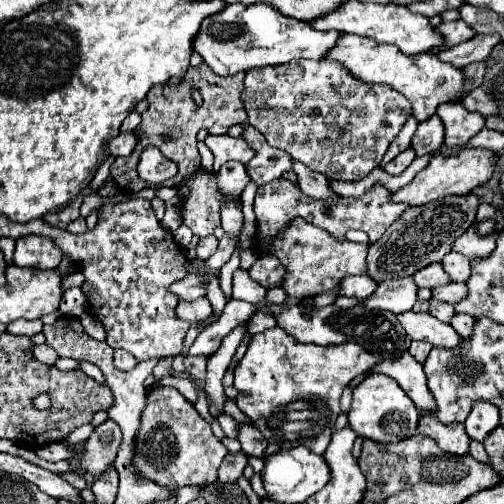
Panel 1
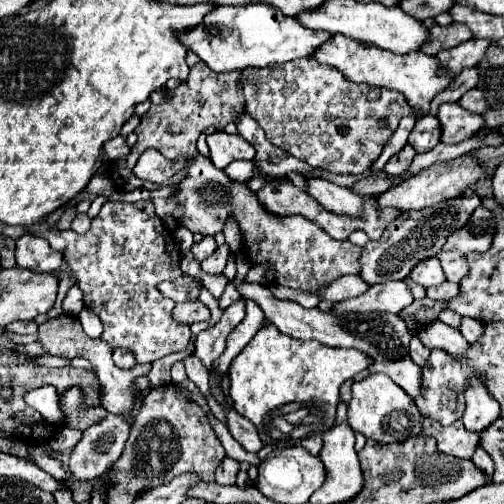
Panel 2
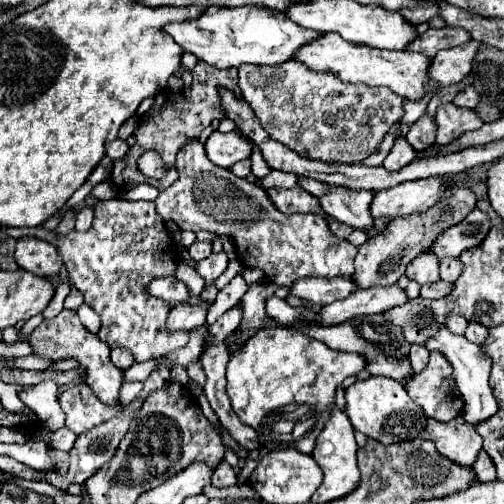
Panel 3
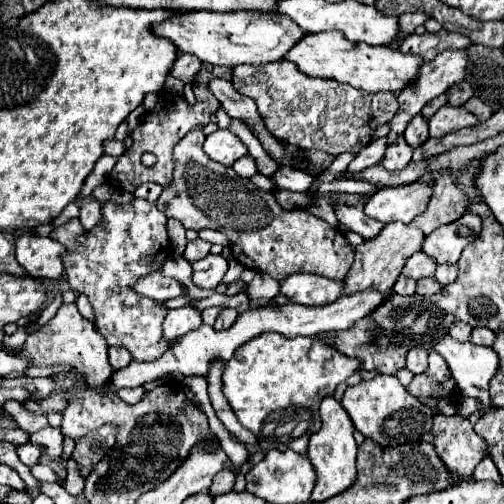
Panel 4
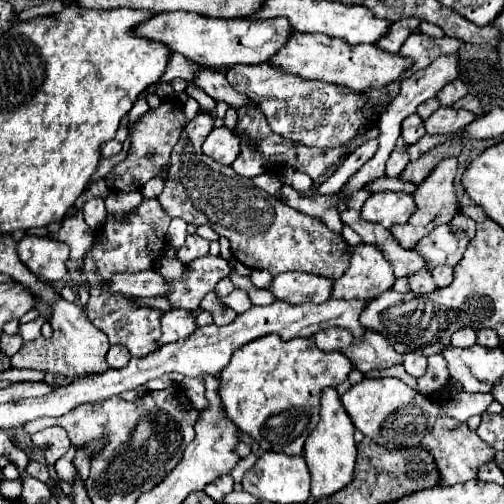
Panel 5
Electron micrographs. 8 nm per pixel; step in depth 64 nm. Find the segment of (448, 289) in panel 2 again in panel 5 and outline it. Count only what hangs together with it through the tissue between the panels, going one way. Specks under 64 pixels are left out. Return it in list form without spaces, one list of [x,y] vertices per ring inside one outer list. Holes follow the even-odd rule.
[[[428,270],[418,272],[416,276],[408,276],[408,282],[410,282],[410,290],[416,294],[430,294],[436,290],[436,282]]]

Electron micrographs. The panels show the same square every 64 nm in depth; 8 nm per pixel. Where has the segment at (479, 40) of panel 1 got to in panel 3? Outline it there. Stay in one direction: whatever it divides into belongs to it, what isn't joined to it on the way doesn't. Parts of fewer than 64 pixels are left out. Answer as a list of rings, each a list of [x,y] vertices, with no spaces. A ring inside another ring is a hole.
[[[470,40],[462,46],[438,52],[438,56],[432,60],[432,66],[430,66],[430,78],[438,80],[440,88],[460,82],[460,78],[464,78],[470,72],[478,48],[480,48],[480,42]]]

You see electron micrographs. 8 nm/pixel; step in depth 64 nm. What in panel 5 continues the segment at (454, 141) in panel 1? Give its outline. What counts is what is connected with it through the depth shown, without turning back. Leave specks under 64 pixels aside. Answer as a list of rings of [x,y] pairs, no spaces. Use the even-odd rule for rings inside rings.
[[[438,108],[426,122],[428,134],[452,134],[474,122],[476,116],[468,110],[456,110],[456,108]]]

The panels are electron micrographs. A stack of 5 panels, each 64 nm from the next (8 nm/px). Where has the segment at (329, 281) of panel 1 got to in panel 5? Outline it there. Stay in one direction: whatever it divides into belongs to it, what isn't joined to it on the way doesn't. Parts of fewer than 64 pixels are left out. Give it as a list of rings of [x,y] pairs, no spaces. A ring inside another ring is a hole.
[[[198,114],[184,128],[172,150],[172,164],[164,190],[158,196],[164,212],[170,218],[188,218],[186,222],[194,226],[214,224],[214,230],[224,230],[218,234],[230,240],[234,258],[248,268],[268,270],[272,276],[300,271],[338,280],[350,266],[350,246],[344,238],[328,230],[322,220],[282,204],[278,196],[256,188],[250,178],[238,176],[232,168],[204,156],[202,142],[212,126],[214,120],[210,114]]]

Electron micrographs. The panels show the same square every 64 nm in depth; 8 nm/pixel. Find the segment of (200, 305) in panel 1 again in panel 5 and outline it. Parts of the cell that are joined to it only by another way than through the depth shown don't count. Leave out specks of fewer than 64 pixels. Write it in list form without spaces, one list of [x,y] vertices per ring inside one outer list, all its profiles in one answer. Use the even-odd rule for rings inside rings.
[[[170,310],[162,316],[162,338],[160,344],[170,344],[178,338],[190,336],[196,330],[196,318],[192,312]]]

